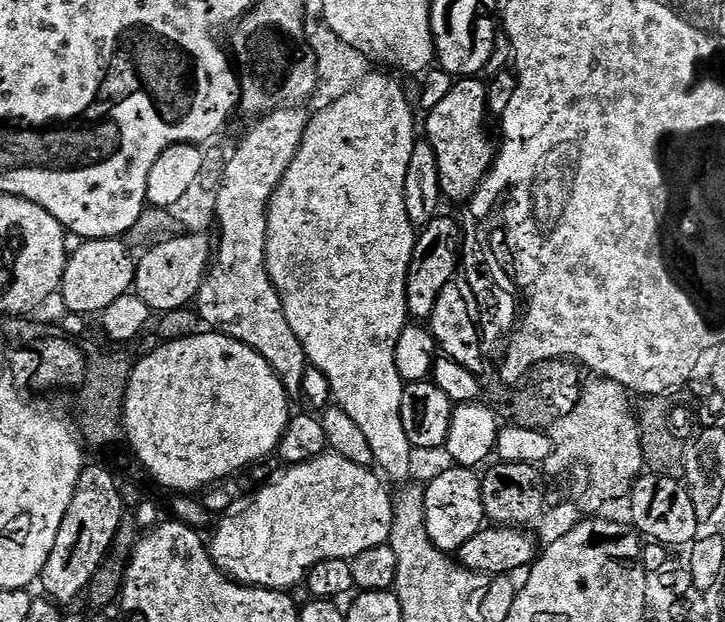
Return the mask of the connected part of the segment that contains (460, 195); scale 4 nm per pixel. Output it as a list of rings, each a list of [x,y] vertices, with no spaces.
[[[464,78],[459,82],[453,83],[452,88],[446,94],[446,98],[442,98],[442,102],[438,102],[427,113],[428,121],[423,121],[422,128],[428,131],[426,142],[432,147],[436,155],[436,165],[438,166],[438,174],[440,175],[440,191],[443,199],[448,200],[464,200],[475,193],[480,186],[480,181],[489,172],[494,163],[494,151],[492,152],[492,144],[488,141],[488,132],[484,129],[484,118],[486,119],[485,97],[486,88],[483,83],[479,84],[479,79]]]

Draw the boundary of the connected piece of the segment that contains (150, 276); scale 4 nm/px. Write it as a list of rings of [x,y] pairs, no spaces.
[[[186,232],[180,235],[153,243],[150,246],[153,247],[147,247],[136,260],[133,291],[156,314],[189,307],[195,301],[212,258],[212,242],[205,233]]]

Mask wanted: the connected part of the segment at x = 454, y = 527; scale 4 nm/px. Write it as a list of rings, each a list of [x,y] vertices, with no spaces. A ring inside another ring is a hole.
[[[450,466],[450,469],[436,475],[424,489],[424,528],[427,536],[443,552],[454,554],[480,532],[486,522],[479,475],[473,469]]]

